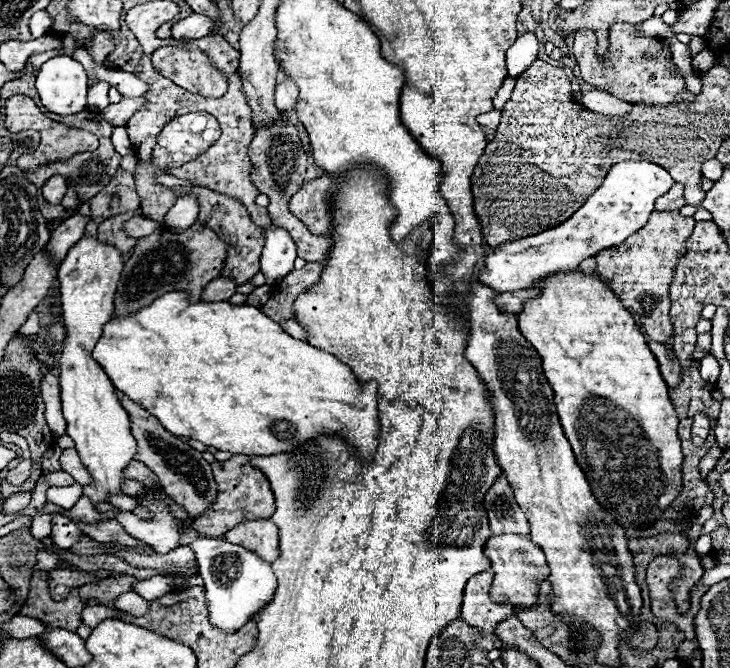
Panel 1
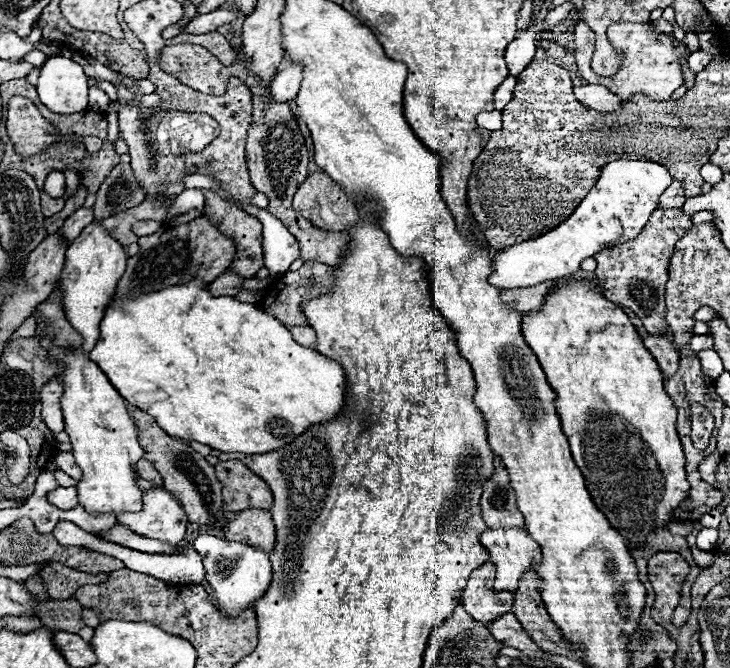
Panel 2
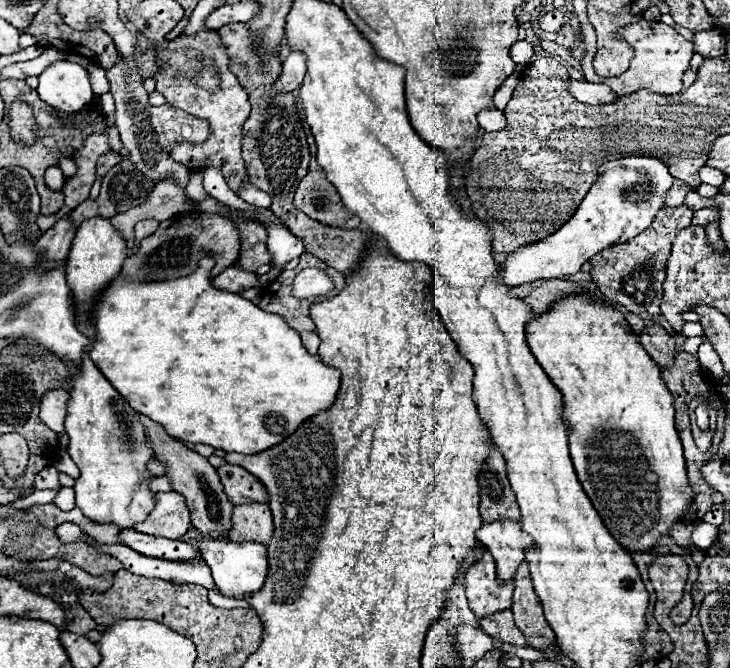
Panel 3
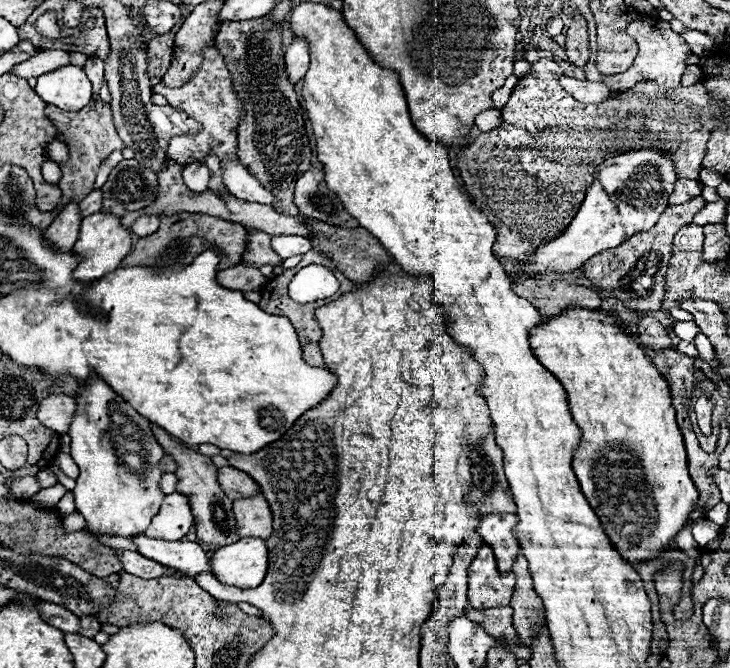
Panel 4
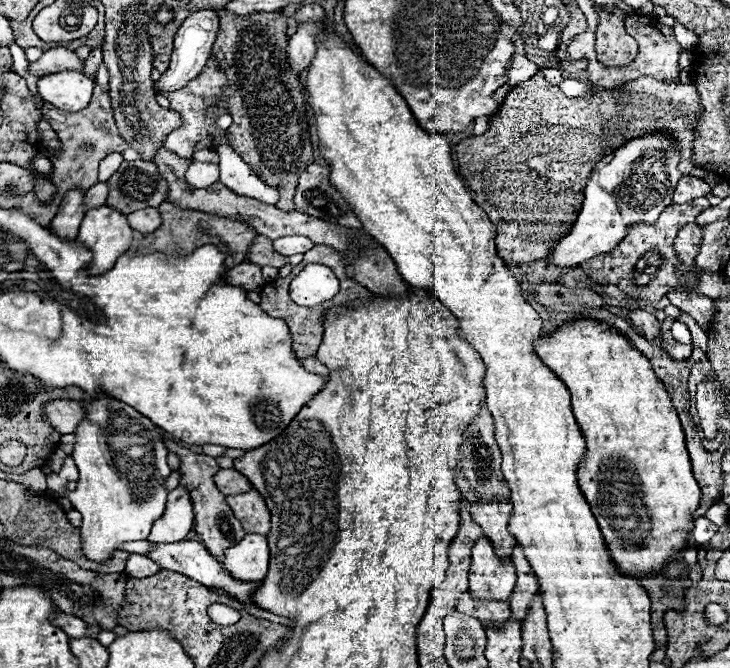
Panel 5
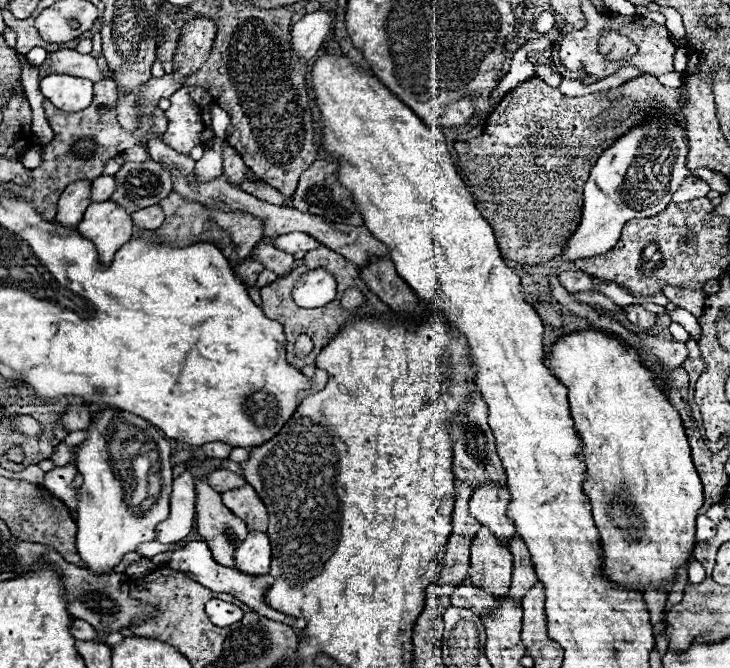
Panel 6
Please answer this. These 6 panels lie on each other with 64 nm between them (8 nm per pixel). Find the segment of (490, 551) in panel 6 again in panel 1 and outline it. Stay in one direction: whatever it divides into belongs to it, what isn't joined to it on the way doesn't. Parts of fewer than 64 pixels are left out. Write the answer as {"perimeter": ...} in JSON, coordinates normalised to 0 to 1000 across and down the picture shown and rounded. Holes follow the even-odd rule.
{"perimeter":[[[674,853],[658,856],[647,862],[636,880],[636,901],[633,901],[633,925],[638,934],[655,940],[658,946],[677,949],[677,940],[693,928],[693,922],[704,919],[701,904],[679,904],[668,886],[674,877]]]}

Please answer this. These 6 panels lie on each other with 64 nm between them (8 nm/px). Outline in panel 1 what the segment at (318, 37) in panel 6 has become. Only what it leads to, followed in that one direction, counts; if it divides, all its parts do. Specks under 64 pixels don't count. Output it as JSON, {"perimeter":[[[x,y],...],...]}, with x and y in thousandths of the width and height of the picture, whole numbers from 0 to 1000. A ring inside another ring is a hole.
{"perimeter":[[[389,117],[389,123],[378,129],[378,162],[386,171],[400,168],[405,159],[405,144],[408,144],[405,126],[397,117]]]}

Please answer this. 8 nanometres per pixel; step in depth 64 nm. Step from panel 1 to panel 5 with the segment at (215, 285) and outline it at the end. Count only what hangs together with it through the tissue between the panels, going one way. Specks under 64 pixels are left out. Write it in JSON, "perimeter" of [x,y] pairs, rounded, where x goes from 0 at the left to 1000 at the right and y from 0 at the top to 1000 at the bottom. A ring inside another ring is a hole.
{"perimeter":[[[334,392],[334,395],[326,395],[321,401],[312,401],[310,404],[310,425],[329,428],[329,431],[334,431],[340,437],[356,434],[356,428],[362,425],[356,398],[342,395],[342,392]]]}

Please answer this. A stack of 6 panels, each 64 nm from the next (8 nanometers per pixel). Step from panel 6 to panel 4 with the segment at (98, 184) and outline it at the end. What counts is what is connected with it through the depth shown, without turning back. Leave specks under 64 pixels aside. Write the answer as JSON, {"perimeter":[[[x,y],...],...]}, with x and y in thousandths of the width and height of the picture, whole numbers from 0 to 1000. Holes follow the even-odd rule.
{"perimeter":[[[129,284],[107,305],[110,323],[115,326],[115,323],[123,323],[123,317],[137,317],[137,308],[140,308],[140,287]]]}

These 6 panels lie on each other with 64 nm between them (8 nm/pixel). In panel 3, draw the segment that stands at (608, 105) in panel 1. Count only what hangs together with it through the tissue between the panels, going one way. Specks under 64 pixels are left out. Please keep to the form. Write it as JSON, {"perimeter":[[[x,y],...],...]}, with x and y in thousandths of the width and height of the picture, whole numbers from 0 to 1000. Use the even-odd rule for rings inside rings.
{"perimeter":[[[781,123],[781,138],[789,150],[808,156],[808,159],[827,159],[827,156],[841,156],[847,147],[844,141],[830,129],[830,126],[816,126],[816,123]]]}

